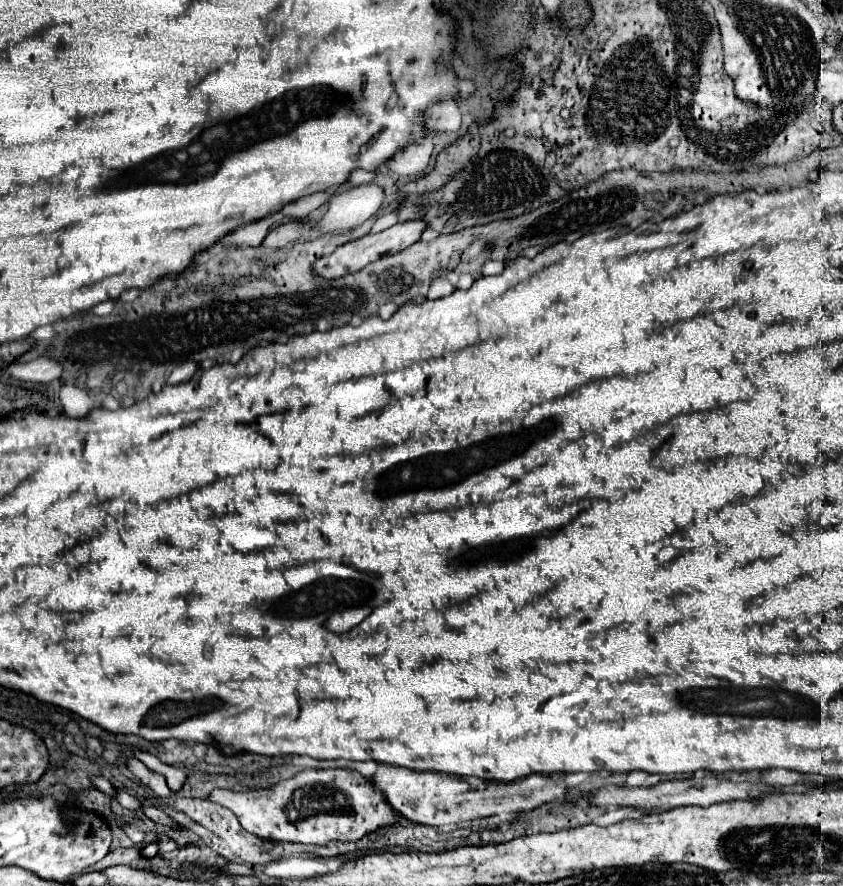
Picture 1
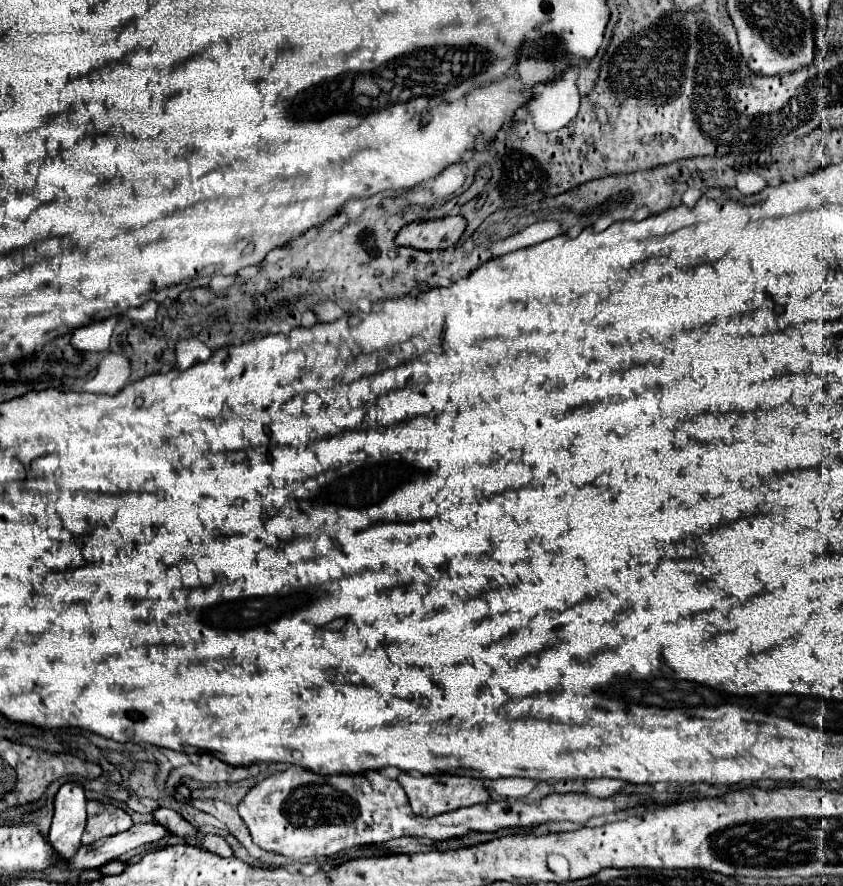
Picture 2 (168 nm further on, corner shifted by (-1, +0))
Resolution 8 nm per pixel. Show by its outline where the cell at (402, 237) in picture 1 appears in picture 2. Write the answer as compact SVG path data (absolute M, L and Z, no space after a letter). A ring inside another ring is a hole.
M449 215L443 219L431 219L425 223L413 223L409 227L403 227L397 233L397 243L405 247L425 249L425 251L449 249L461 239L465 227L467 227L467 221L461 215Z

